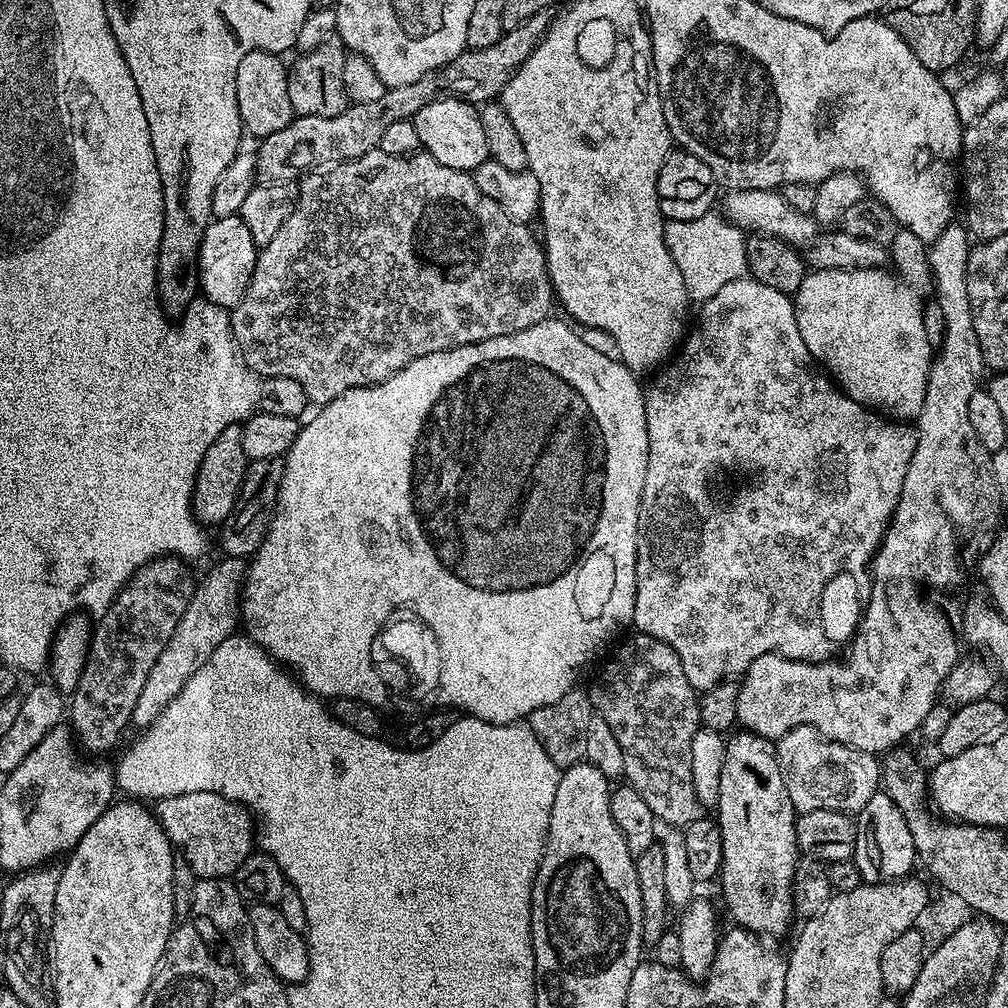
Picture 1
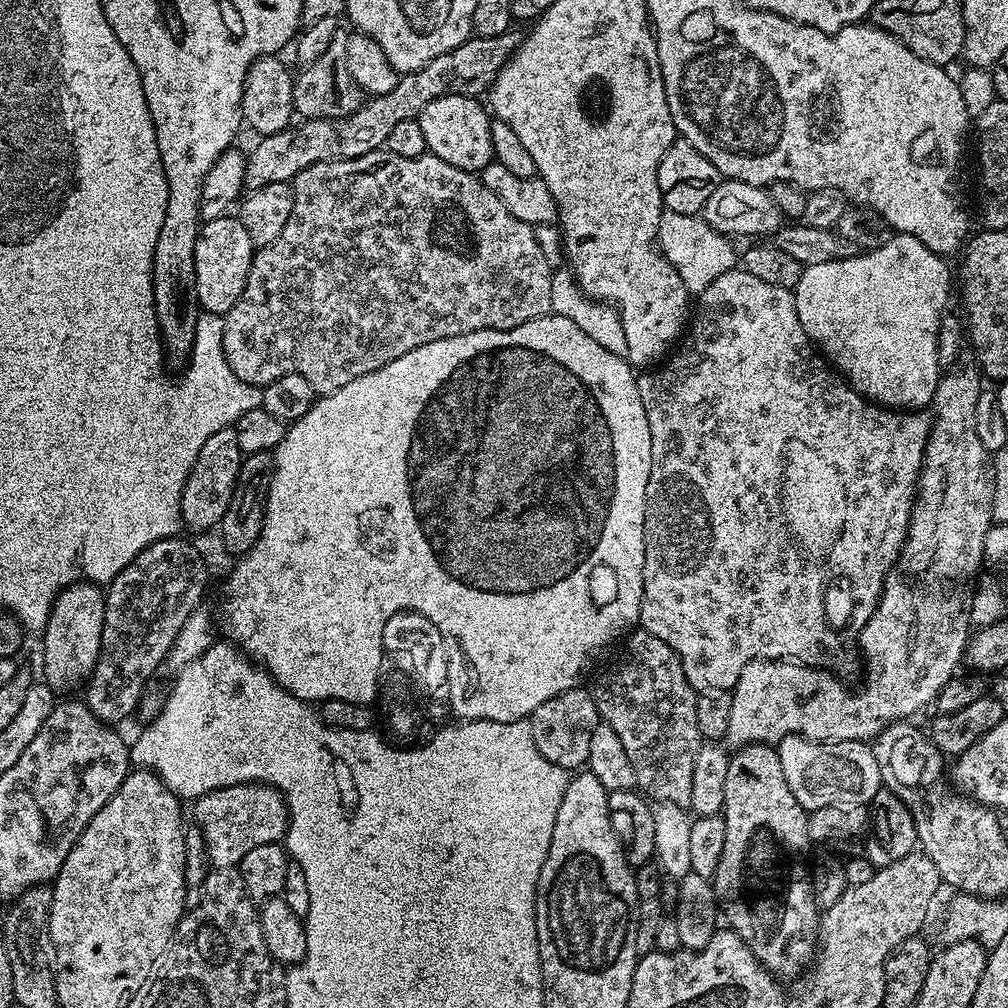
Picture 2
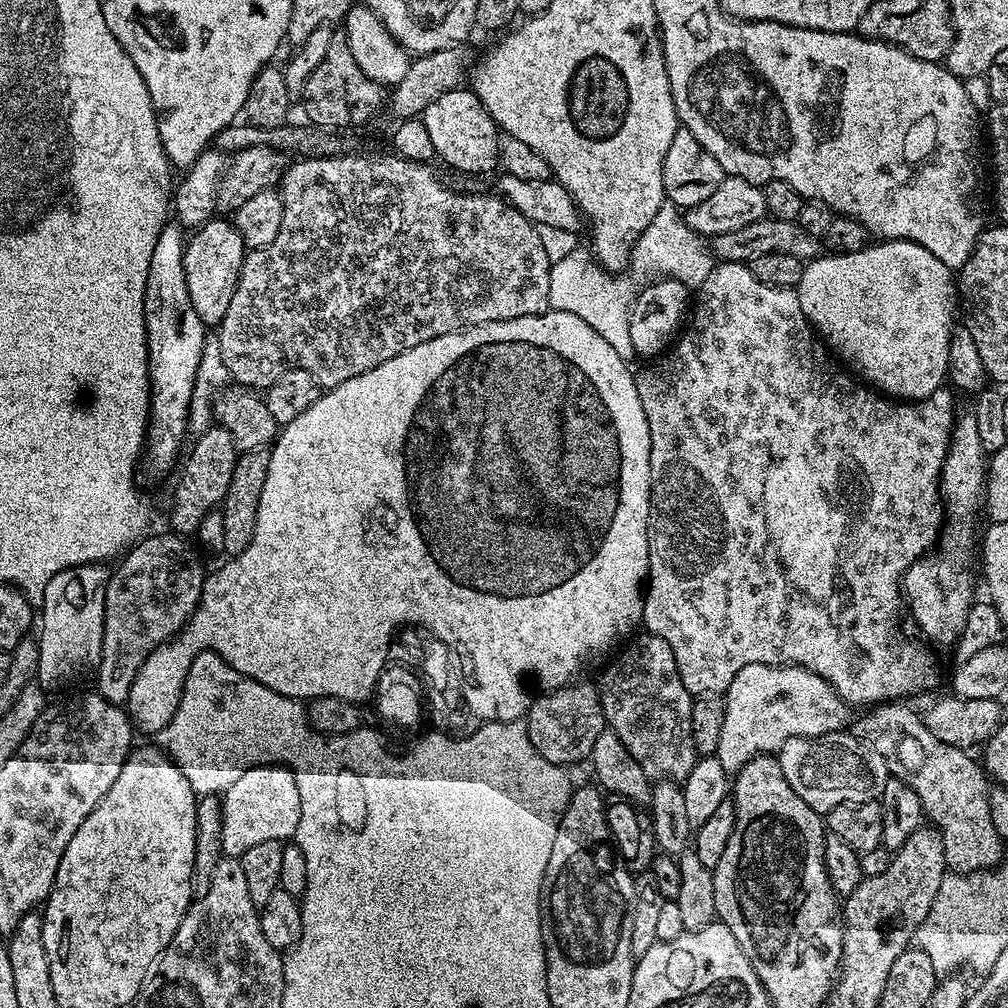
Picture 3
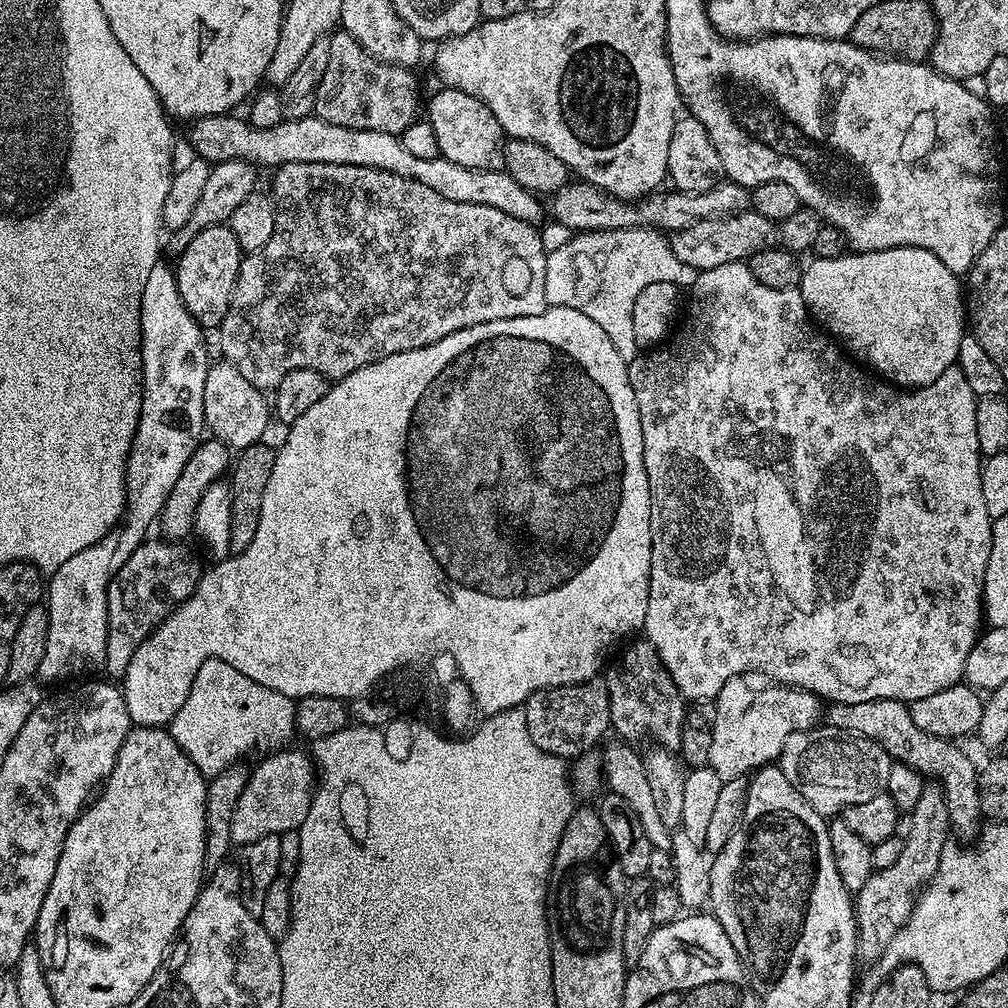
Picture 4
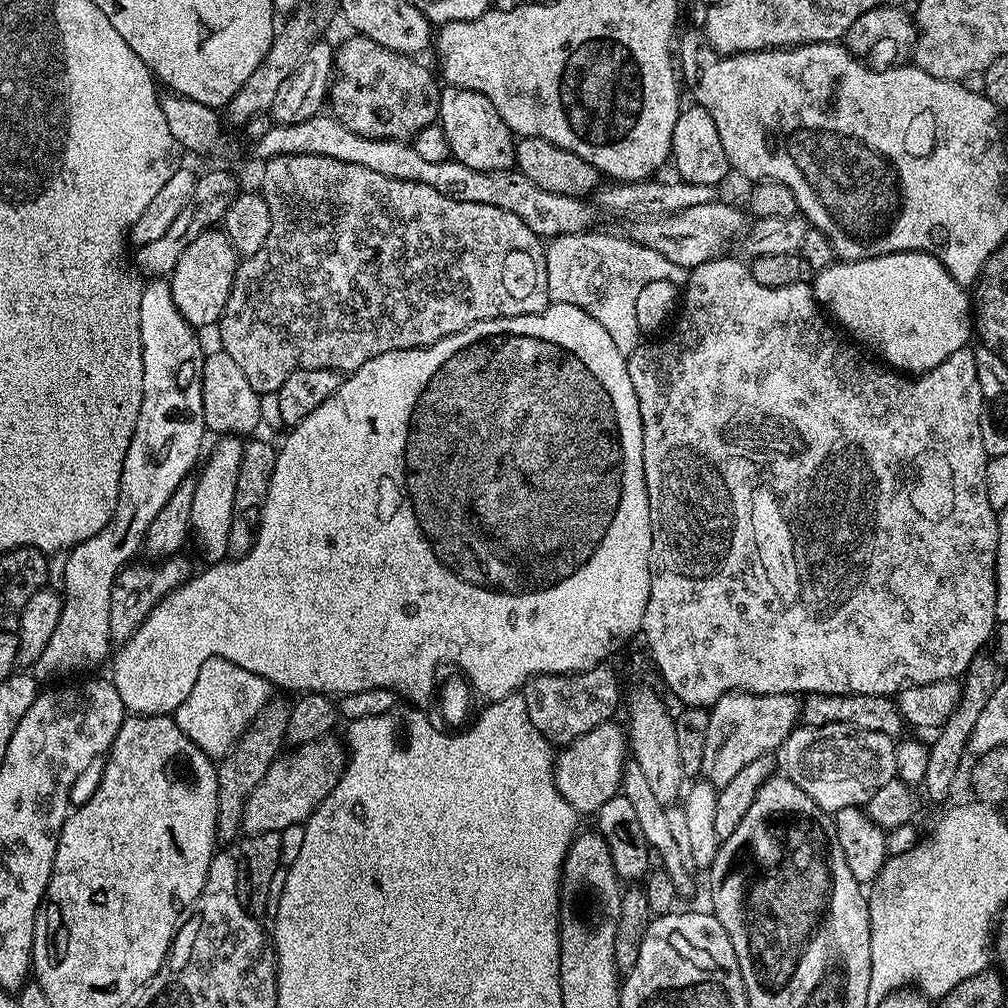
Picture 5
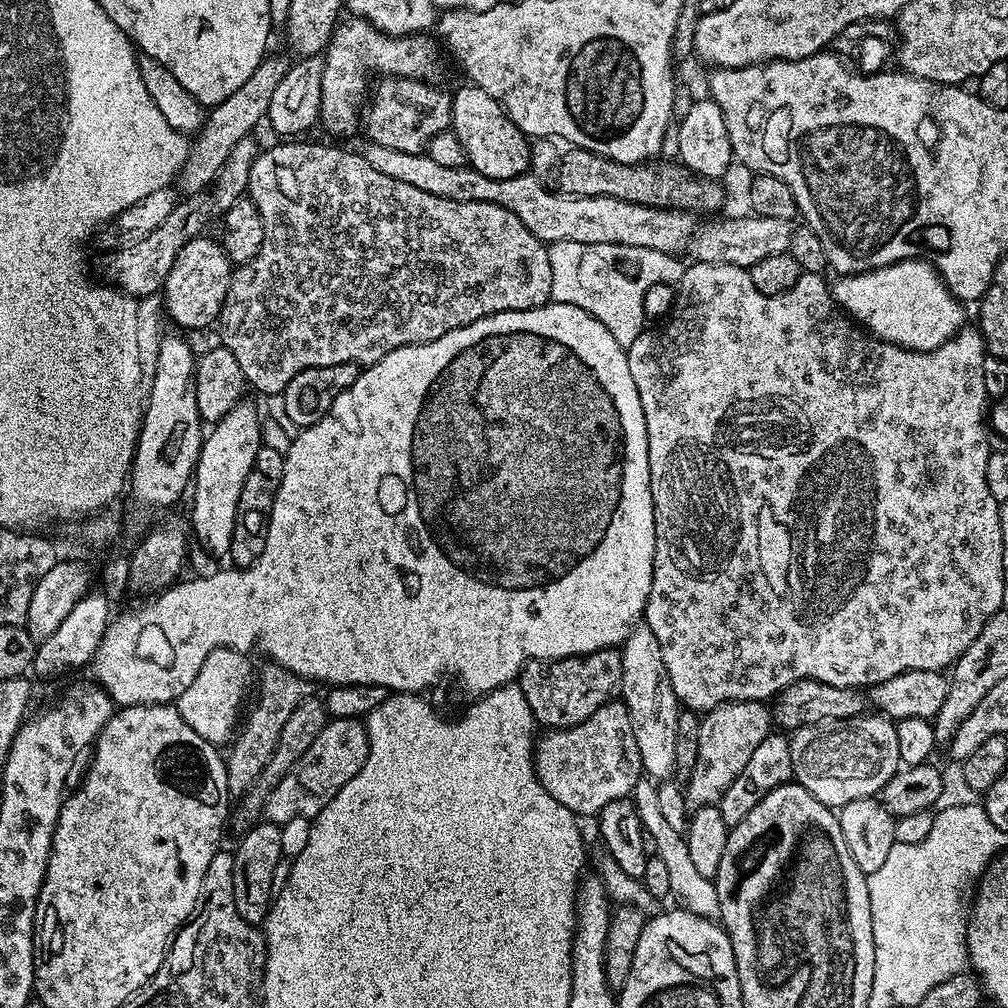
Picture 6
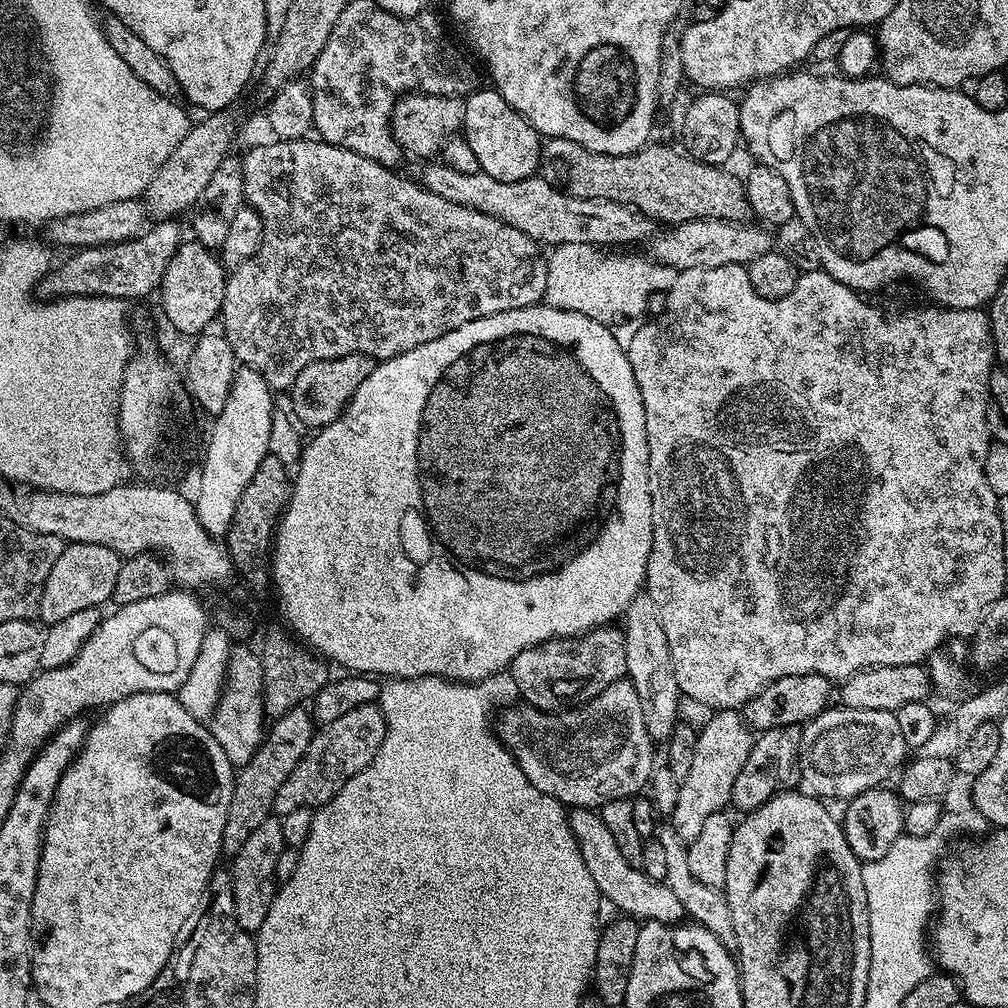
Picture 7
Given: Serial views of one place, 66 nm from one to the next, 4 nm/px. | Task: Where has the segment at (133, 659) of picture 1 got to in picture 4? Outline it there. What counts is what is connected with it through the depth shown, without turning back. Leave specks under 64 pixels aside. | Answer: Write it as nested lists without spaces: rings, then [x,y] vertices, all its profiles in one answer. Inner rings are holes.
[[[144,541],[123,563],[107,590],[107,642],[105,673],[112,678],[123,677],[138,646],[179,604],[186,603],[200,585],[201,557],[191,552],[184,542]]]

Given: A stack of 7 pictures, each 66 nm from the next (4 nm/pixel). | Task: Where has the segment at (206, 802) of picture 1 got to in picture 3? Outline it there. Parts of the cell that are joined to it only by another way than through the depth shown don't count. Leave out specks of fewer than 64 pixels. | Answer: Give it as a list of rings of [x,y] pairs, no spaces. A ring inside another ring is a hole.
[[[261,762],[241,772],[238,782],[234,782],[222,794],[221,846],[225,857],[239,858],[261,842],[288,842],[296,835],[300,821],[296,775],[286,767],[271,768],[268,764],[271,763]]]

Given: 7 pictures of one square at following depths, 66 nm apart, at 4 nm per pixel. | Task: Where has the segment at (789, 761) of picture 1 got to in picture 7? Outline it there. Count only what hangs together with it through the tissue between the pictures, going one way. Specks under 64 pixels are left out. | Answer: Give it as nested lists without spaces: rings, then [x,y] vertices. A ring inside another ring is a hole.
[[[829,706],[822,714],[803,725],[800,733],[800,779],[805,785],[808,783],[813,788],[809,789],[817,797],[833,796],[836,800],[847,802],[866,790],[881,787],[887,781],[884,779],[905,763],[908,751],[895,712]]]

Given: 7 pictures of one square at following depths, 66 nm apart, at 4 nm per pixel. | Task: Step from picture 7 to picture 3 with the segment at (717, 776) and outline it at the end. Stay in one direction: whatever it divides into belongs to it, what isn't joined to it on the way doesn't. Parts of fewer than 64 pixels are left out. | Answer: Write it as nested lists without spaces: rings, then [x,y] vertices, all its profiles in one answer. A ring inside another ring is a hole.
[[[779,664],[742,666],[742,670],[734,674],[734,682],[730,682],[723,698],[722,734],[718,737],[714,754],[729,774],[739,772],[742,766],[746,766],[746,762],[756,756],[779,753],[780,747],[795,736],[825,736],[831,732],[845,731],[849,727],[849,705],[845,704],[844,699],[821,676],[808,672],[805,668]]]

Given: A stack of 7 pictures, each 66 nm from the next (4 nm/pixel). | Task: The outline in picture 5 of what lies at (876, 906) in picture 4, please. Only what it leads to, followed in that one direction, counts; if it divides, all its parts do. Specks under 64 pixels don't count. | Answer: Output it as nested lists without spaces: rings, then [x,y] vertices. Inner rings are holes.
[[[978,654],[968,663],[968,671],[962,677],[960,684],[960,706],[943,726],[935,733],[936,741],[931,741],[926,762],[926,778],[922,785],[922,792],[932,800],[944,800],[952,783],[956,780],[956,771],[960,768],[960,759],[968,752],[968,741],[975,729],[978,714],[982,713],[983,706],[990,698],[995,688],[1000,684],[1002,670],[985,654]]]

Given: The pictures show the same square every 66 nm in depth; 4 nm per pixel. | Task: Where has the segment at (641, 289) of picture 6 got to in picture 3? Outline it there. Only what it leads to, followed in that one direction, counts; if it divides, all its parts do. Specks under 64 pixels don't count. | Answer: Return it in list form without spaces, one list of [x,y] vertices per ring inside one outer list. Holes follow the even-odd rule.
[[[666,202],[654,214],[650,226],[642,230],[642,234],[632,244],[630,257],[631,271],[636,271],[640,276],[648,278],[667,278],[682,282],[689,290],[699,288],[714,267],[714,252],[706,245],[705,237],[699,236],[682,218],[681,209],[675,204]],[[587,251],[568,252],[559,261],[553,263],[550,270],[550,298],[548,307],[553,312],[578,314],[586,326],[594,326],[614,351],[618,358],[631,361],[634,353],[630,342],[630,326],[620,320],[620,284],[613,273],[600,267],[599,263]]]

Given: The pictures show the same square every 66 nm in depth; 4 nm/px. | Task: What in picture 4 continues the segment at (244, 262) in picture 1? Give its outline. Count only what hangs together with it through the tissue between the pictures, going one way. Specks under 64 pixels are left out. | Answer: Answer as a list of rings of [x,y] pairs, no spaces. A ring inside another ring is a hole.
[[[215,224],[206,230],[202,230],[186,246],[184,252],[179,253],[177,264],[174,264],[176,281],[178,282],[178,294],[182,294],[182,302],[186,302],[186,310],[197,320],[201,328],[205,330],[219,329],[220,323],[226,318],[226,310],[232,301],[232,291],[238,278],[238,270],[242,253],[238,246],[238,238],[228,228],[227,224]]]

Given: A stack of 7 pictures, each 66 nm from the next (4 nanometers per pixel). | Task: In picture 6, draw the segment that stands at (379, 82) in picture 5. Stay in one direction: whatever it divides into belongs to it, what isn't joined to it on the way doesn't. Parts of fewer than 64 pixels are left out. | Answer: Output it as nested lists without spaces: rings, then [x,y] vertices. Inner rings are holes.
[[[385,75],[380,85],[373,87],[366,104],[366,128],[373,144],[381,144],[390,150],[402,150],[406,154],[424,152],[434,134],[442,134],[452,127],[452,92],[435,88],[436,84],[409,76]]]

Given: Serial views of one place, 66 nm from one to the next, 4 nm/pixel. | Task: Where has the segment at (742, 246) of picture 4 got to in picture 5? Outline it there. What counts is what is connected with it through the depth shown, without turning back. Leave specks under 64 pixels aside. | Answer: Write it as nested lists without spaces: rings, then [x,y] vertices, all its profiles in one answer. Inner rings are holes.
[[[715,199],[702,206],[692,206],[684,212],[673,212],[670,216],[637,219],[633,223],[636,225],[633,226],[632,232],[630,231],[631,239],[650,250],[658,250],[658,254],[674,262],[674,266],[682,266],[689,270],[702,266],[702,262],[723,257],[732,240],[739,241],[746,232],[745,209],[720,203],[719,199]]]

